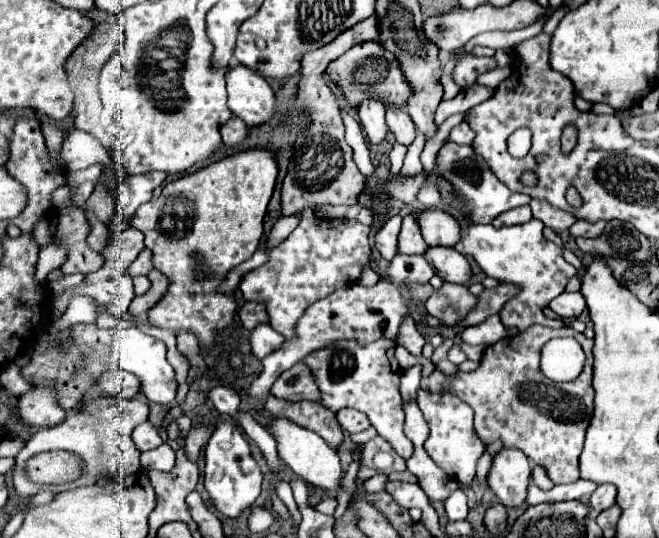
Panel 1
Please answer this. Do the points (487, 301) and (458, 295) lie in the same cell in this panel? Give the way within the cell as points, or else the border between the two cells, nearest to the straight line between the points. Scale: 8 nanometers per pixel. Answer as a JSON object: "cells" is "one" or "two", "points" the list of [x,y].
{"cells":"two","points":[[459,324],[459,322],[462,322],[463,318],[466,318],[467,314],[470,314],[471,310],[474,310],[475,306],[477,306],[477,296]]}

